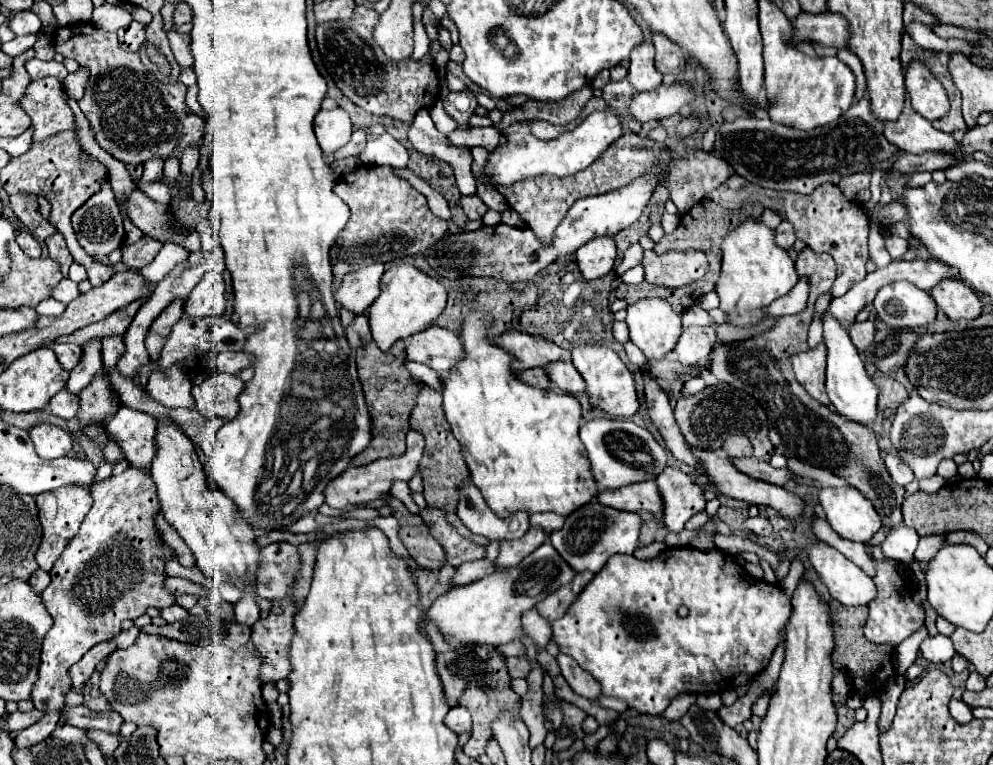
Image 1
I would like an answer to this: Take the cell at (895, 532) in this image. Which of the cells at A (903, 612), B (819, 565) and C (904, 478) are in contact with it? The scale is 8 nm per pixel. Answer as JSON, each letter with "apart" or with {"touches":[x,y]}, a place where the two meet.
{"A":{"touches":[896,560]},"B":"apart","C":"apart"}

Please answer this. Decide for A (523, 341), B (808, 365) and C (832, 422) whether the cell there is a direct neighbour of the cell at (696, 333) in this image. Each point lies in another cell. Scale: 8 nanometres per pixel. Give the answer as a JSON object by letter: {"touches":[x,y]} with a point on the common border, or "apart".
{"A":"apart","B":"apart","C":{"touches":[710,354]}}

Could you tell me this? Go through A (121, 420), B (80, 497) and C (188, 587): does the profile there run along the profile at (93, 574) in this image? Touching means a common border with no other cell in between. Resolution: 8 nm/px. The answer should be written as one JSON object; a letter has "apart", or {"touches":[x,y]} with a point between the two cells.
{"A":{"touches":[138,467]},"B":{"touches":[76,533]},"C":{"touches":[167,589]}}

